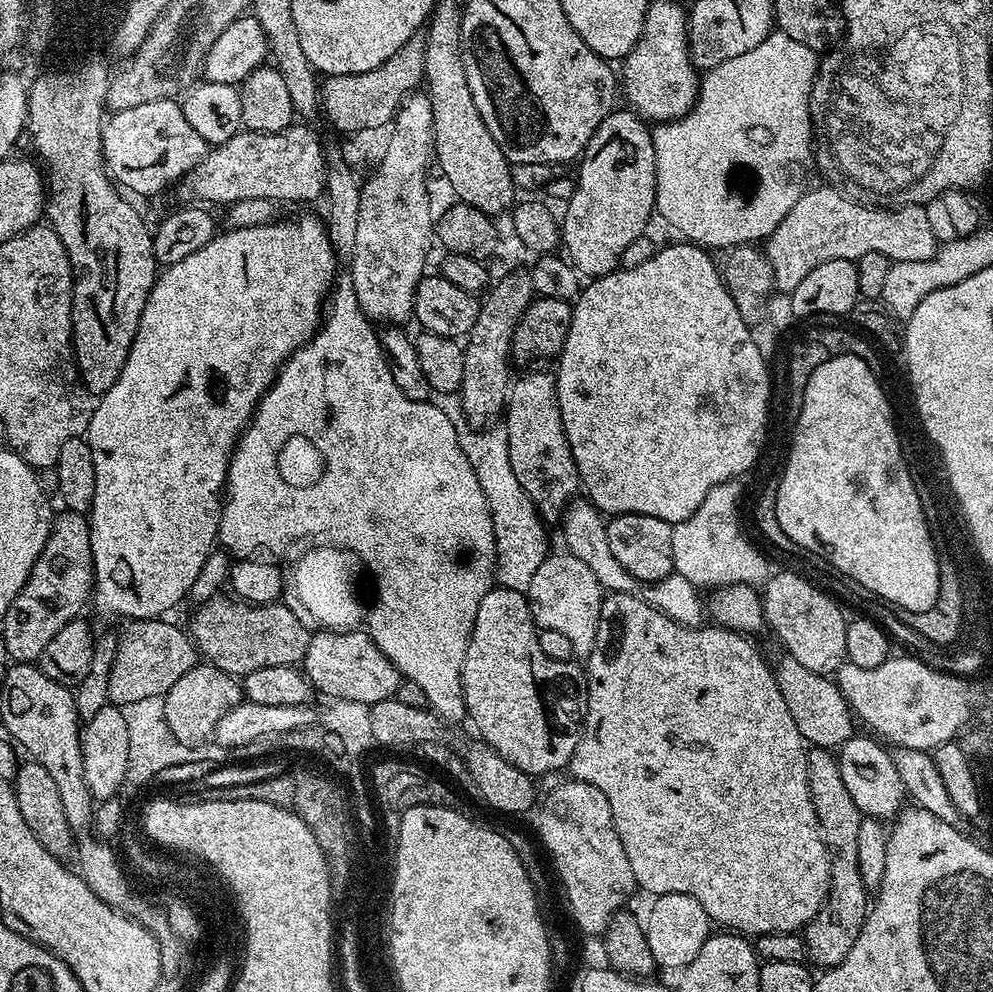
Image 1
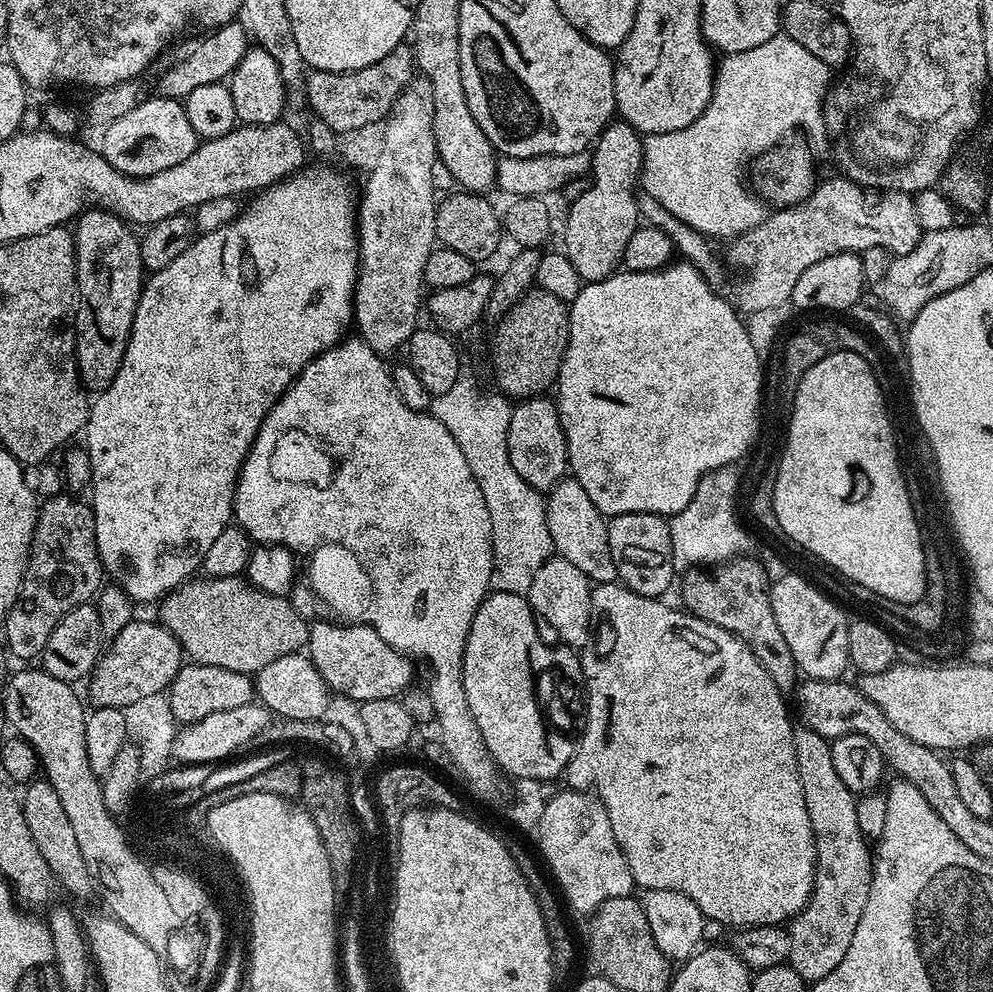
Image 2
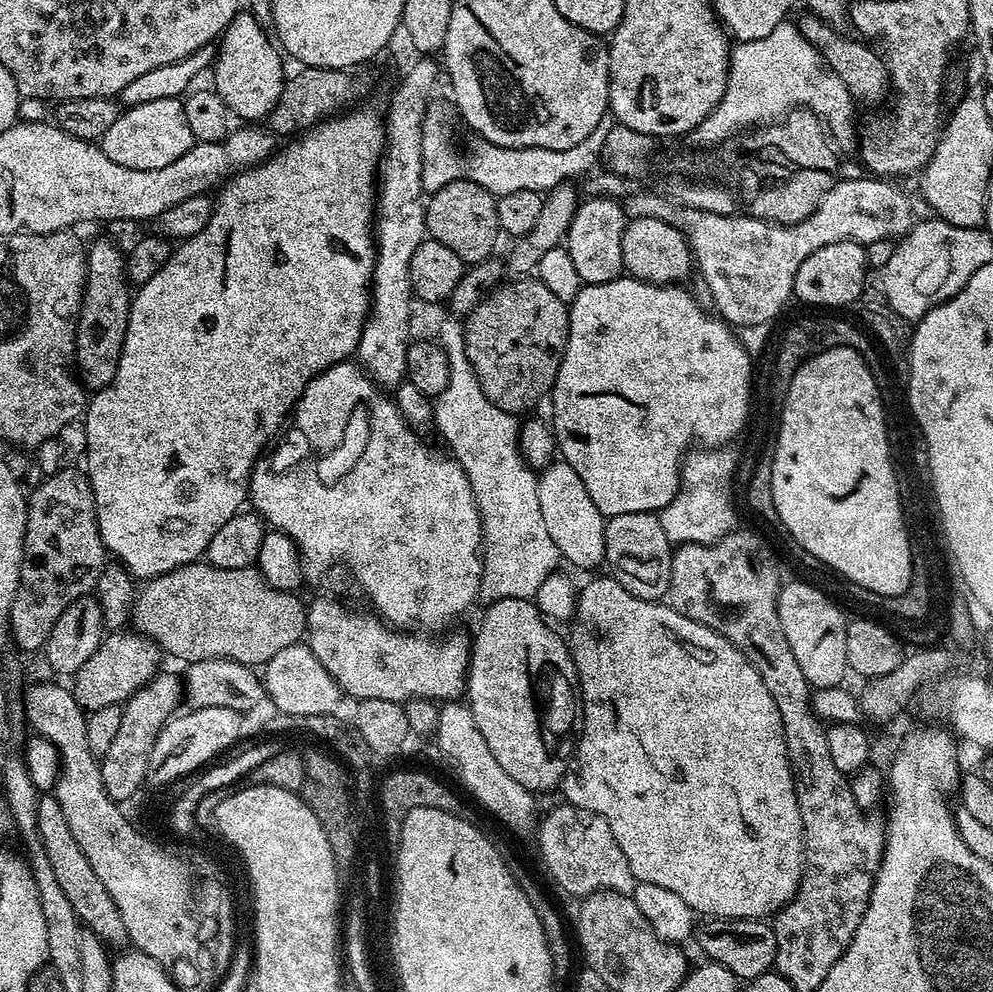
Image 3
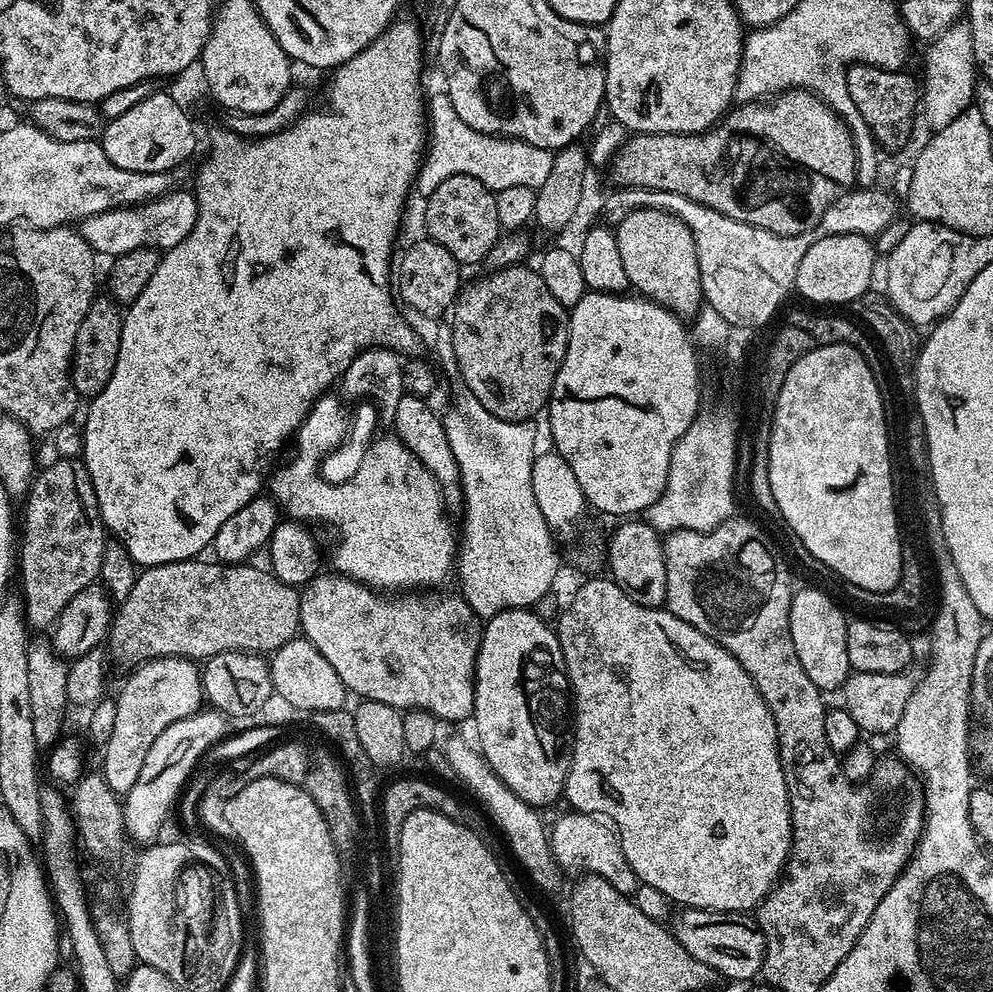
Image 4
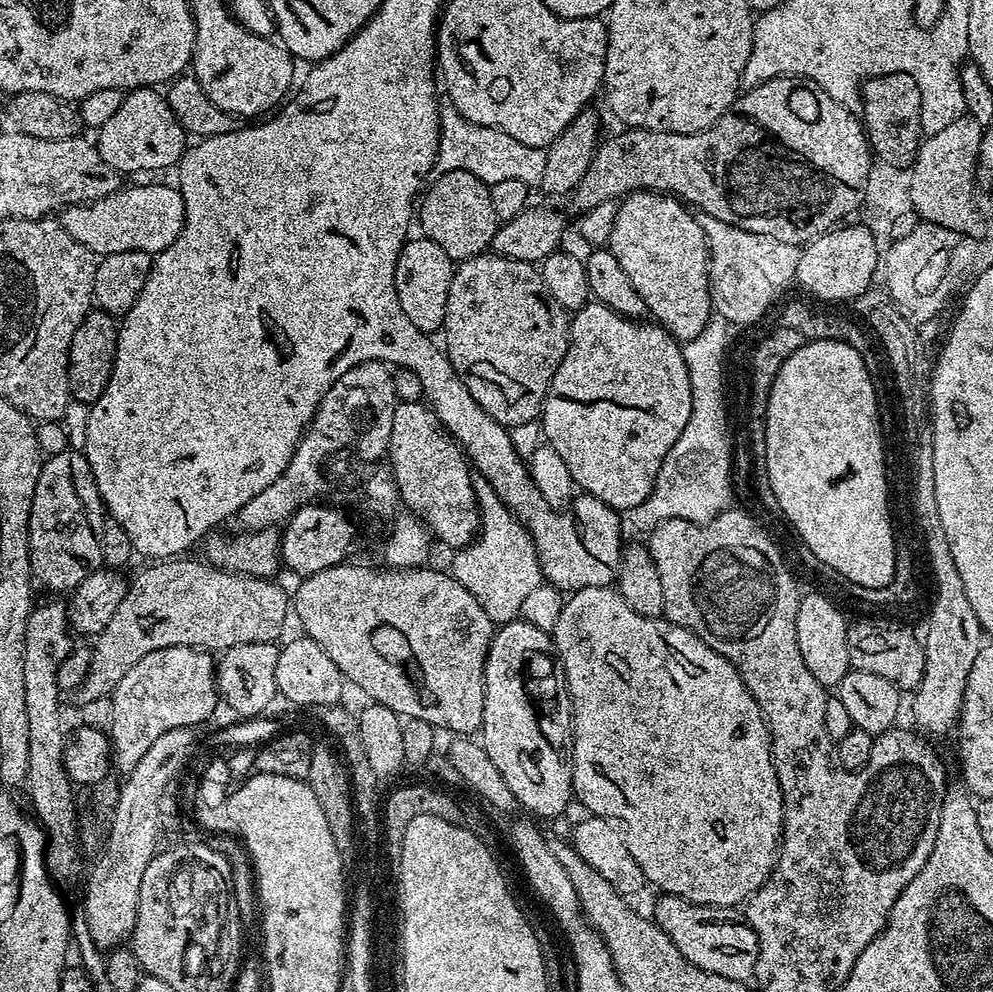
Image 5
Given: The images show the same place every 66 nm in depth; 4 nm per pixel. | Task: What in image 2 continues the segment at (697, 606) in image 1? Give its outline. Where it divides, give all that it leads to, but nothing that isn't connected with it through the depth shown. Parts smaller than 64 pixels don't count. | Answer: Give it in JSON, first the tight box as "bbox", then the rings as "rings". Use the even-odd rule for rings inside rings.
{"bbox":[544,478,617,585],"rings":[[[574,478],[557,480],[547,493],[544,509],[555,555],[582,570],[582,574],[593,585],[617,583],[616,567],[608,541],[608,520],[598,510],[598,506],[590,502],[590,494],[582,490],[580,483]]]}

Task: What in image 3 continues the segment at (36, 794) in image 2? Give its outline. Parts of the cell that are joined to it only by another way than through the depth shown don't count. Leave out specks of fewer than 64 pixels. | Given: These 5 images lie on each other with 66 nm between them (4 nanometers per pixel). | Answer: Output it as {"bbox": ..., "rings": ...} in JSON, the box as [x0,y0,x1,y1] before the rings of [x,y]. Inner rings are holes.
{"bbox":[38,794,129,950],"rings":[[[44,794],[39,799],[38,834],[42,834],[42,846],[46,848],[46,858],[50,858],[50,866],[58,877],[58,886],[62,886],[62,894],[66,894],[70,906],[74,906],[74,914],[78,914],[81,925],[87,931],[94,933],[105,945],[113,949],[116,947],[116,950],[123,949],[129,939],[126,922],[122,922],[122,914],[118,914],[114,898],[106,894],[106,886],[102,886],[98,874],[90,870],[90,862],[86,862],[86,854],[82,854],[82,846],[74,842],[74,834],[70,834],[70,826],[66,823],[66,814],[62,814],[62,806],[58,806],[55,795]]]}

